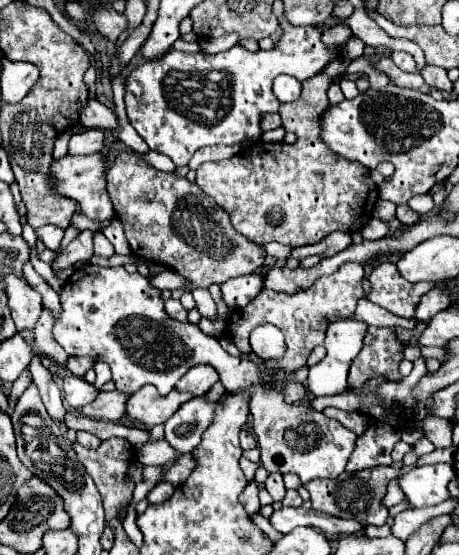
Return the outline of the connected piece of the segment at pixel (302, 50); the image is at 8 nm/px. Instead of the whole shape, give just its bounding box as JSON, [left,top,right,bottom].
[124,18,338,166]

